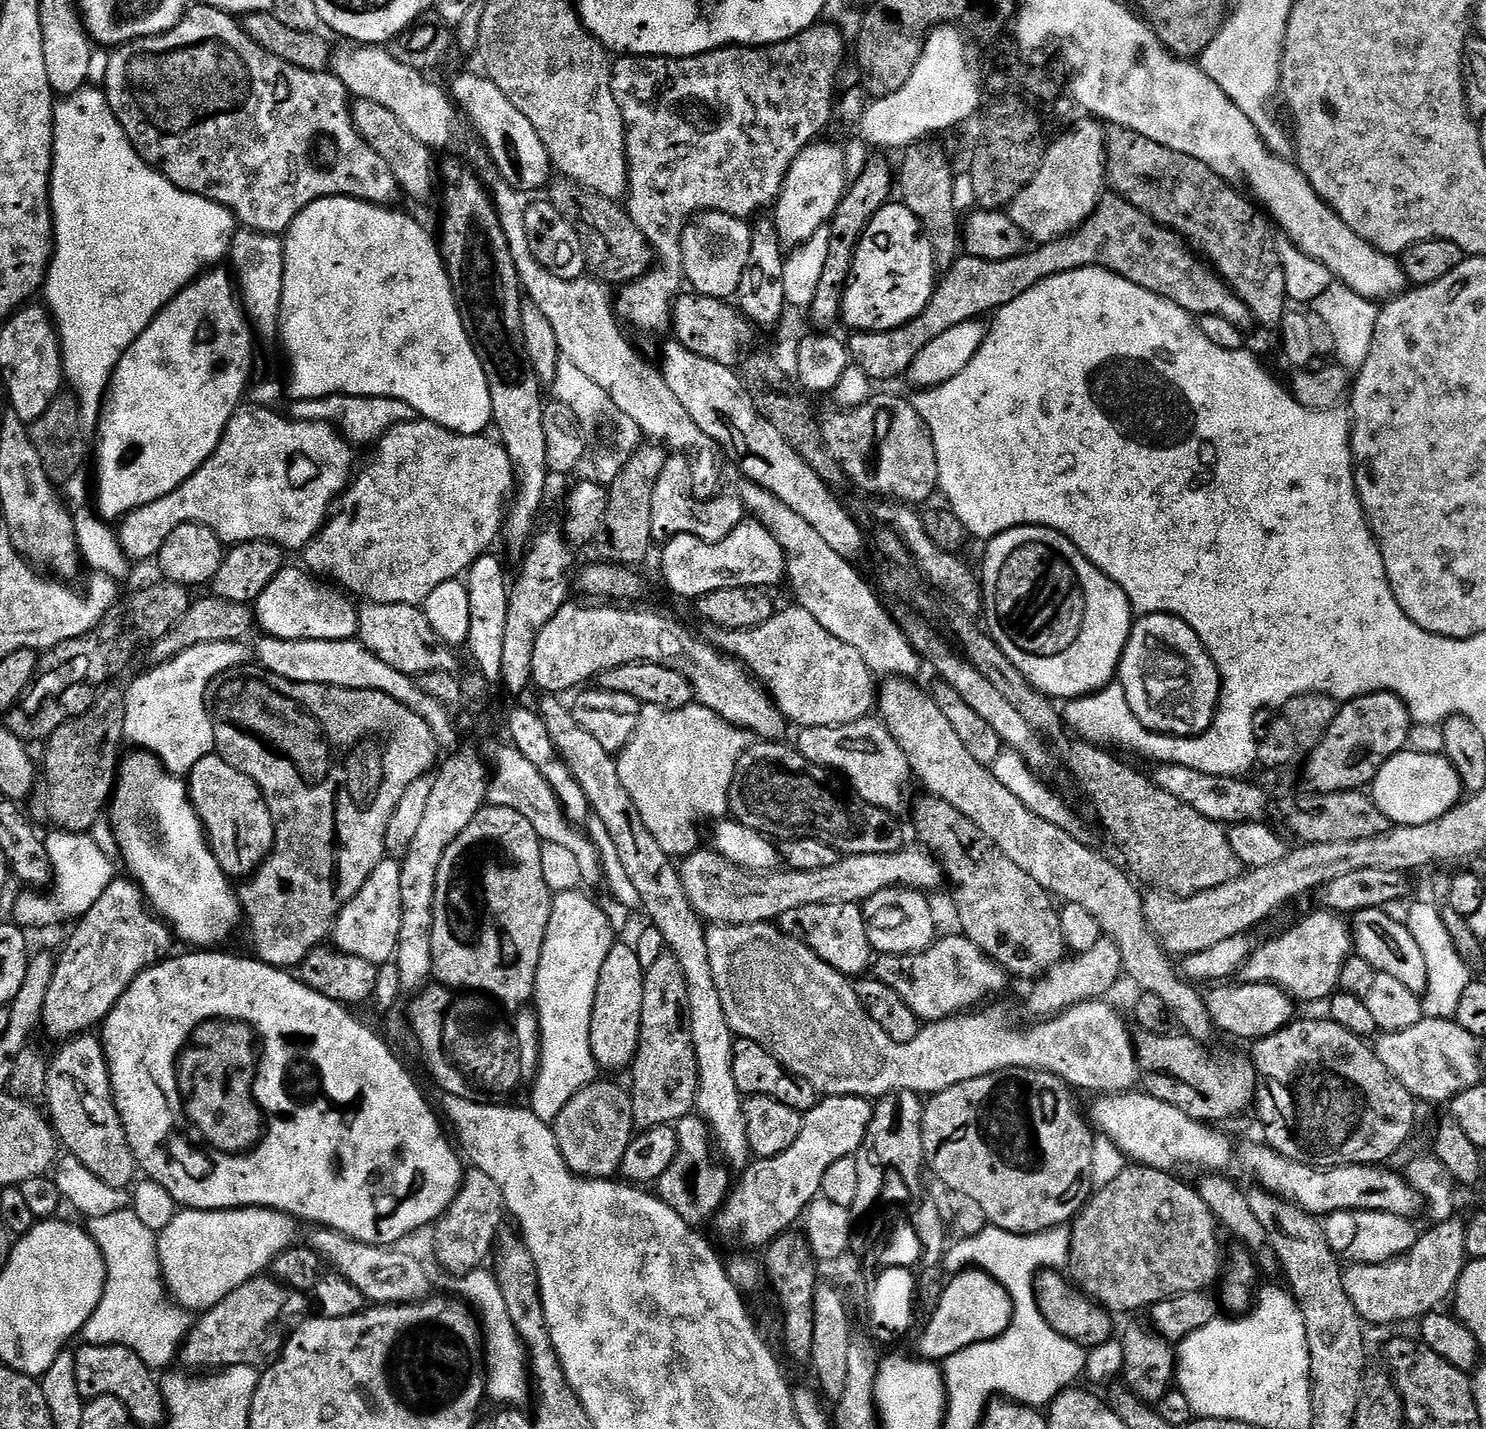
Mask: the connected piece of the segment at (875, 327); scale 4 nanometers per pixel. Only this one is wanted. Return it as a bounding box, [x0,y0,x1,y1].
[841,202,938,332]

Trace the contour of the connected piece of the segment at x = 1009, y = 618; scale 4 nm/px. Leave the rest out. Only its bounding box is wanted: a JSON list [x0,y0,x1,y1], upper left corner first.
[978,526,1134,702]

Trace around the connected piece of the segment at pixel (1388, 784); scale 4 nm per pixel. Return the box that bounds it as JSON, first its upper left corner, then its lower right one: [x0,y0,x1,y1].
[1370,750,1464,826]

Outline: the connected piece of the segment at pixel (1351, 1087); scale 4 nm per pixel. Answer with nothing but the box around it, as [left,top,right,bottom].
[1250,1018,1418,1168]

